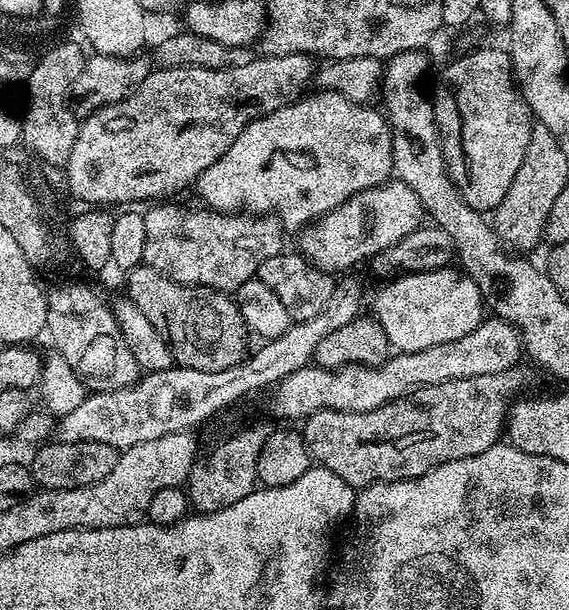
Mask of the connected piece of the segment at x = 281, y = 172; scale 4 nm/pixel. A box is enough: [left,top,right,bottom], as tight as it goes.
[193,89,393,233]

